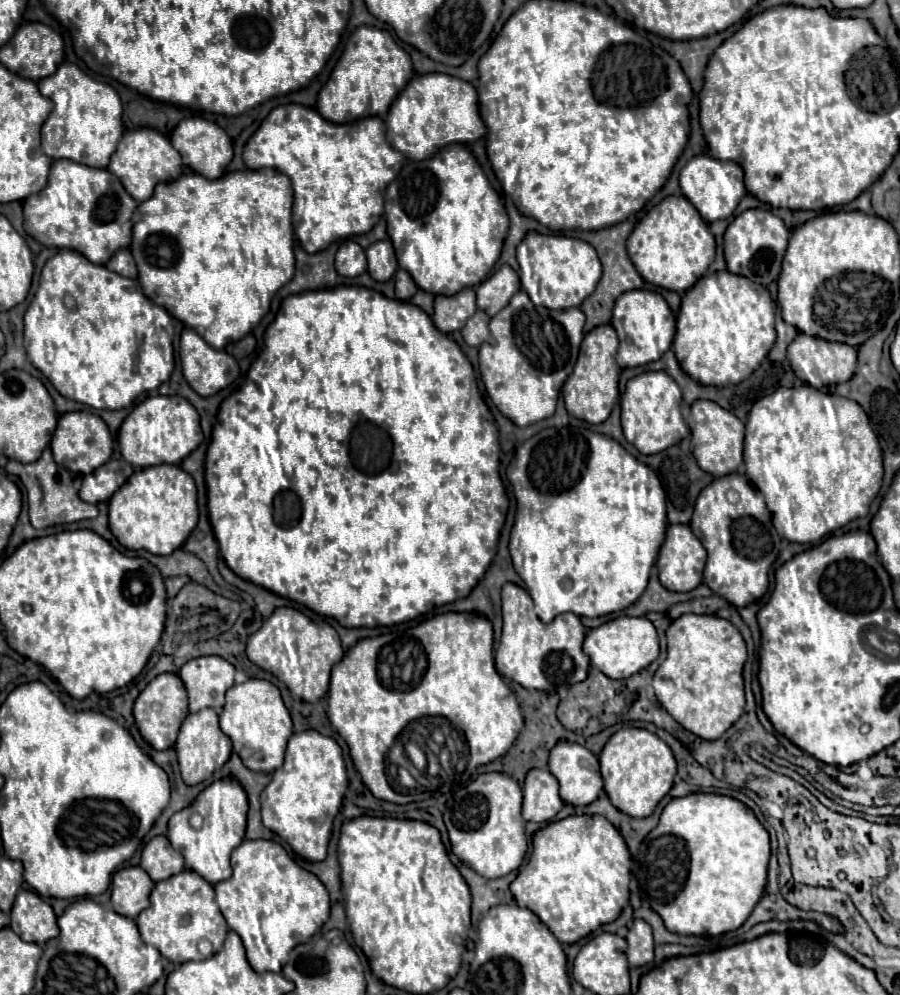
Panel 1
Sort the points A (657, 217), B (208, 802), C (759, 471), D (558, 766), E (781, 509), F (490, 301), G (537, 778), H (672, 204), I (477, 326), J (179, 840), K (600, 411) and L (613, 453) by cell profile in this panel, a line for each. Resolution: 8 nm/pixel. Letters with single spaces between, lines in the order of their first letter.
A H
B J
C E
D
F
G
I
K
L

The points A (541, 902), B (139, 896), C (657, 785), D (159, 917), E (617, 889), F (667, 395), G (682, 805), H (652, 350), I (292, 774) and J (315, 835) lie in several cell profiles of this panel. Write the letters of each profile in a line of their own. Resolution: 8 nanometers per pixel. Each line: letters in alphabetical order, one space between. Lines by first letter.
A E
B
C
D
F
G
H
I J

